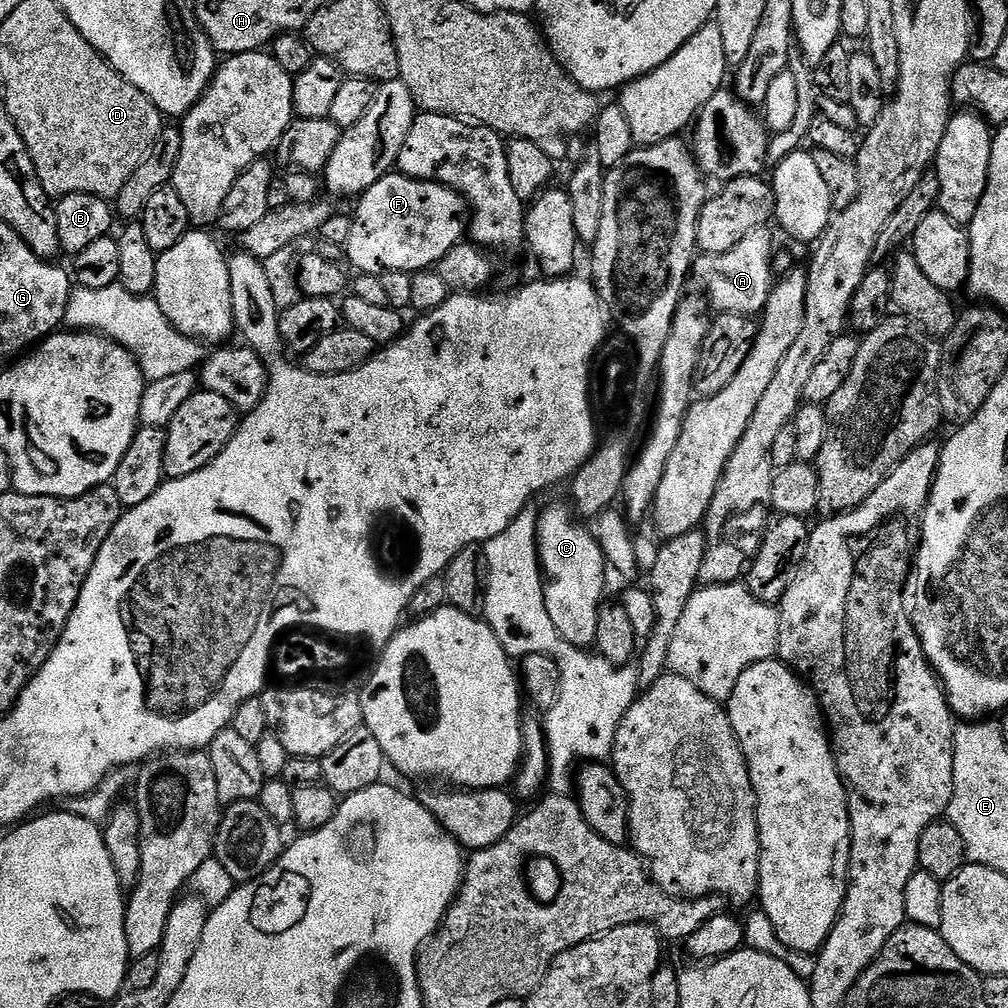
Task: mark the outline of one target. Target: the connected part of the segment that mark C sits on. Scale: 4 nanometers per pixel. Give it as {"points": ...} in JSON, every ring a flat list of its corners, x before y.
{"points":[[567,503,564,504,545,507,538,522,536,549,540,572,544,575,546,610,550,613,550,622,554,622,554,630,558,630,566,642,575,648,591,649,596,643,598,614,605,599,606,561,599,542,593,536,593,529,581,523,577,513]]}

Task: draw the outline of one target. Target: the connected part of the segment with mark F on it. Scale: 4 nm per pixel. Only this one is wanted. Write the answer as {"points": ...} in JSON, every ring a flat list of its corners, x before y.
{"points":[[389,174,374,182,374,186,365,190,355,204,356,216,351,217,346,260,360,274,380,277,384,272,415,274,431,269,466,236,463,197,432,180]]}

